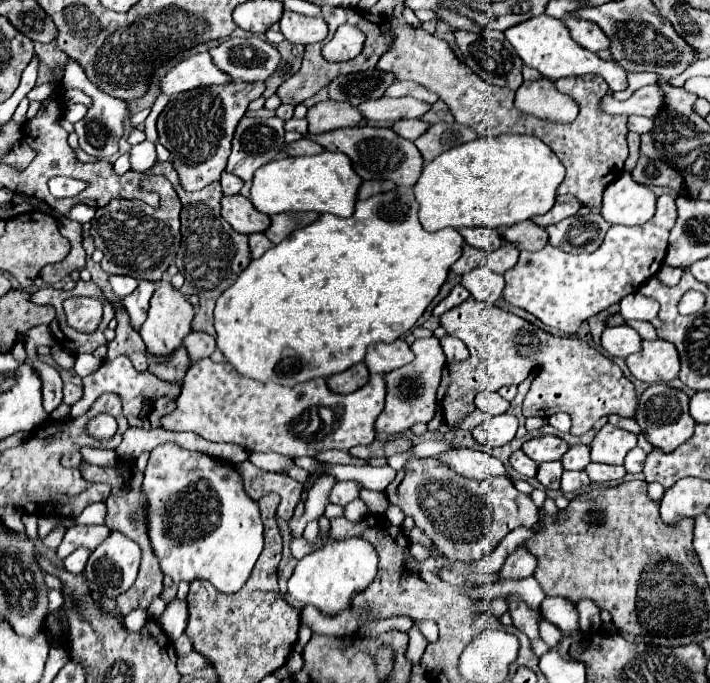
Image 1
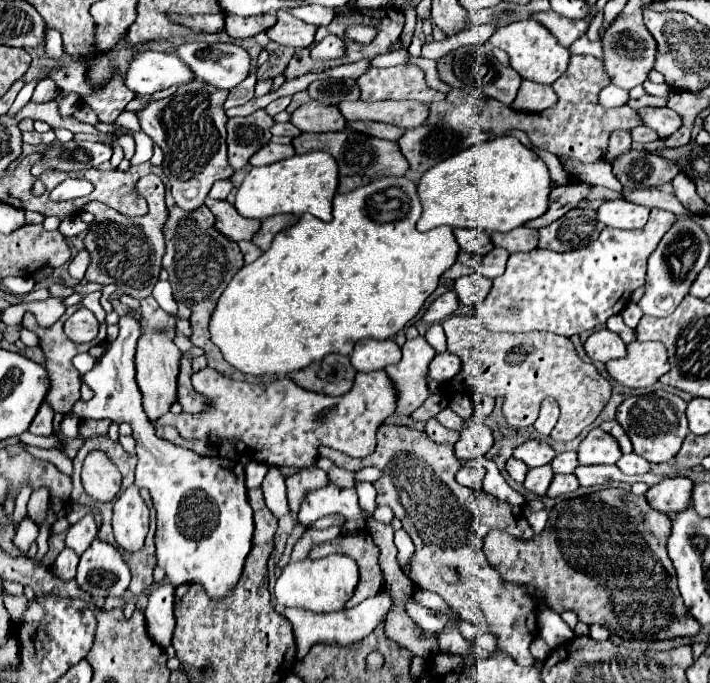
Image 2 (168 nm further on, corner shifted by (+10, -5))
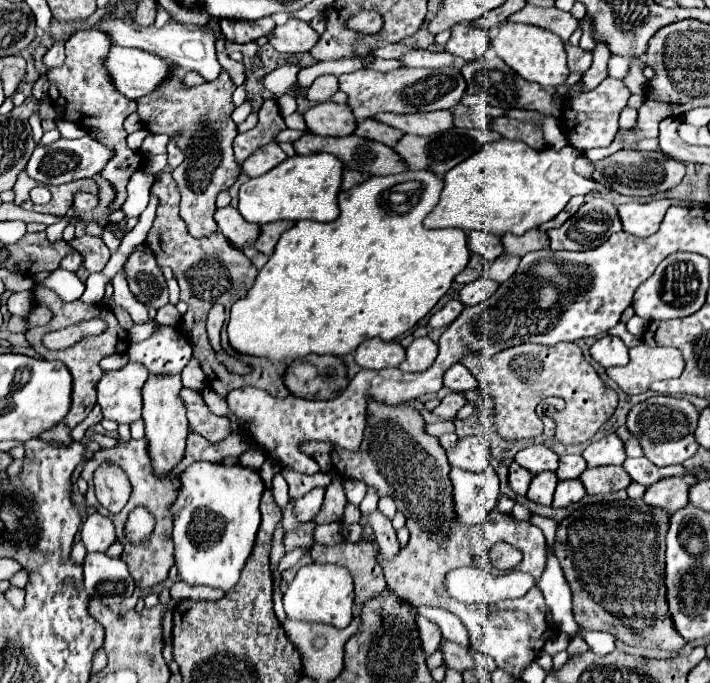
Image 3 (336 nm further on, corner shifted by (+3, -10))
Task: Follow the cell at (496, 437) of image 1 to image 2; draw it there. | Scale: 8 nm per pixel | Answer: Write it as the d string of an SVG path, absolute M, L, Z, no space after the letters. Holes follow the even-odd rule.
M470 425L460 433L458 443L454 445L454 453L460 461L466 459L478 459L488 453L488 449L494 445L494 435L488 425Z

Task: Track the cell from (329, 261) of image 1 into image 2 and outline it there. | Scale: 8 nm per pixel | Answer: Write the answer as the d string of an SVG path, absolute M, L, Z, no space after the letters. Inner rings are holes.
M398 177L398 179L376 179L364 187L358 187L356 191L348 193L348 195L336 195L333 199L333 219L330 223L324 223L312 215L302 215L300 221L286 229L280 231L280 235L276 235L276 239L272 241L272 247L268 251L264 251L254 263L244 265L234 277L232 283L228 283L224 295L220 295L218 305L210 317L210 335L212 341L216 343L216 347L222 351L224 359L236 367L238 371L242 371L244 375L252 375L252 377L262 377L262 375L288 375L294 371L300 371L304 367L308 367L310 363L314 363L314 359L324 359L324 355L330 353L340 353L340 355L350 355L356 341L360 339L388 339L394 337L424 305L424 301L428 299L428 295L438 287L440 275L450 269L456 261L456 255L460 251L452 229L450 227L436 227L432 231L420 233L416 231L416 221L420 217L420 201L416 195L416 183L406 179L406 177Z

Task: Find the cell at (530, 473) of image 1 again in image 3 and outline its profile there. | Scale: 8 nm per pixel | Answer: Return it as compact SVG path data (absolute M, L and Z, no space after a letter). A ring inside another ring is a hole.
M511 462L509 464L509 486L511 486L511 490L515 494L525 496L527 494L527 488L531 484L531 478L533 478L531 472L525 470L525 468L521 468L517 462Z

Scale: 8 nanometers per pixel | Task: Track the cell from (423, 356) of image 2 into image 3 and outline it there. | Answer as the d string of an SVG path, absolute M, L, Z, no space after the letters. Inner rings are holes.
M415 338L407 348L407 358L401 362L403 372L425 372L437 356L437 344L429 338Z

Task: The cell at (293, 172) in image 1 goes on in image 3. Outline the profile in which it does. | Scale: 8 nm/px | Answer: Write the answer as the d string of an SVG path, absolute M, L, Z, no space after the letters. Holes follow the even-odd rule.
M311 154L285 158L277 168L259 178L249 178L239 190L239 212L247 222L259 226L277 220L317 220L333 222L339 216L337 194L341 186L343 162L331 154Z

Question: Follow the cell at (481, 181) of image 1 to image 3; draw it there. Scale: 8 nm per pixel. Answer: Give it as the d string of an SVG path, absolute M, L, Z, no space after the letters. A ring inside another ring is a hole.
M497 140L485 144L477 154L445 174L441 200L433 212L427 214L425 226L483 230L497 236L507 232L525 234L527 230L555 218L573 196L611 191L607 186L583 178L573 170L579 156L581 152L571 148L571 144L563 150L533 150L519 140Z

